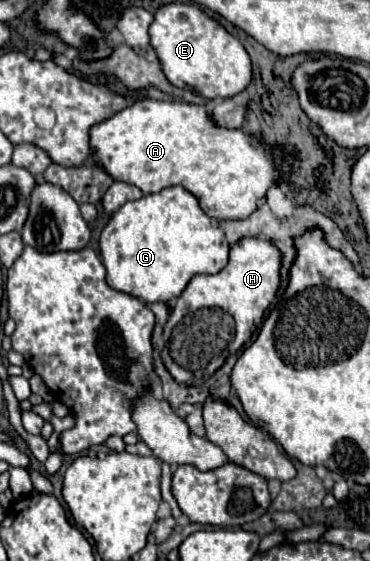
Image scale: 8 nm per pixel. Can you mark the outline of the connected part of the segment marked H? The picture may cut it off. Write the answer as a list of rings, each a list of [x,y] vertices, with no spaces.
[[[241,238],[237,244],[231,246],[229,264],[213,274],[213,276],[195,276],[183,290],[183,294],[177,298],[175,308],[171,310],[169,322],[165,324],[165,348],[163,348],[163,362],[167,370],[173,374],[173,378],[179,384],[185,386],[197,386],[203,380],[207,380],[215,370],[223,366],[229,354],[235,354],[257,330],[257,326],[263,322],[263,316],[271,302],[275,300],[279,288],[281,288],[281,266],[283,266],[283,254],[279,254],[279,248],[273,242],[261,240],[261,238]]]

